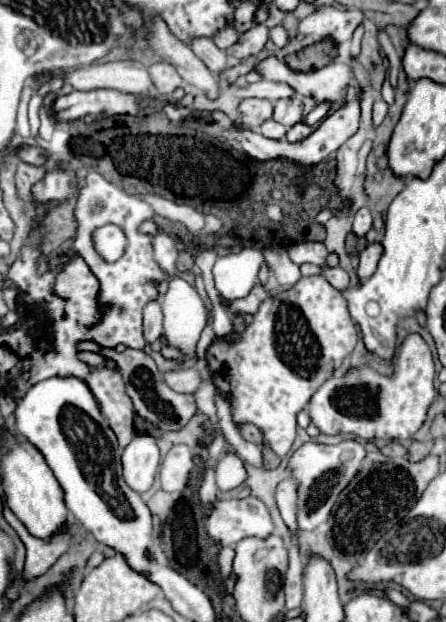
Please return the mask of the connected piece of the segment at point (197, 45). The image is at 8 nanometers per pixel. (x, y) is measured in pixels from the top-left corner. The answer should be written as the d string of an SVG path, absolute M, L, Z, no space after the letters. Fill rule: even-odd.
M192 38L190 48L214 74L228 68L228 56L210 38Z

